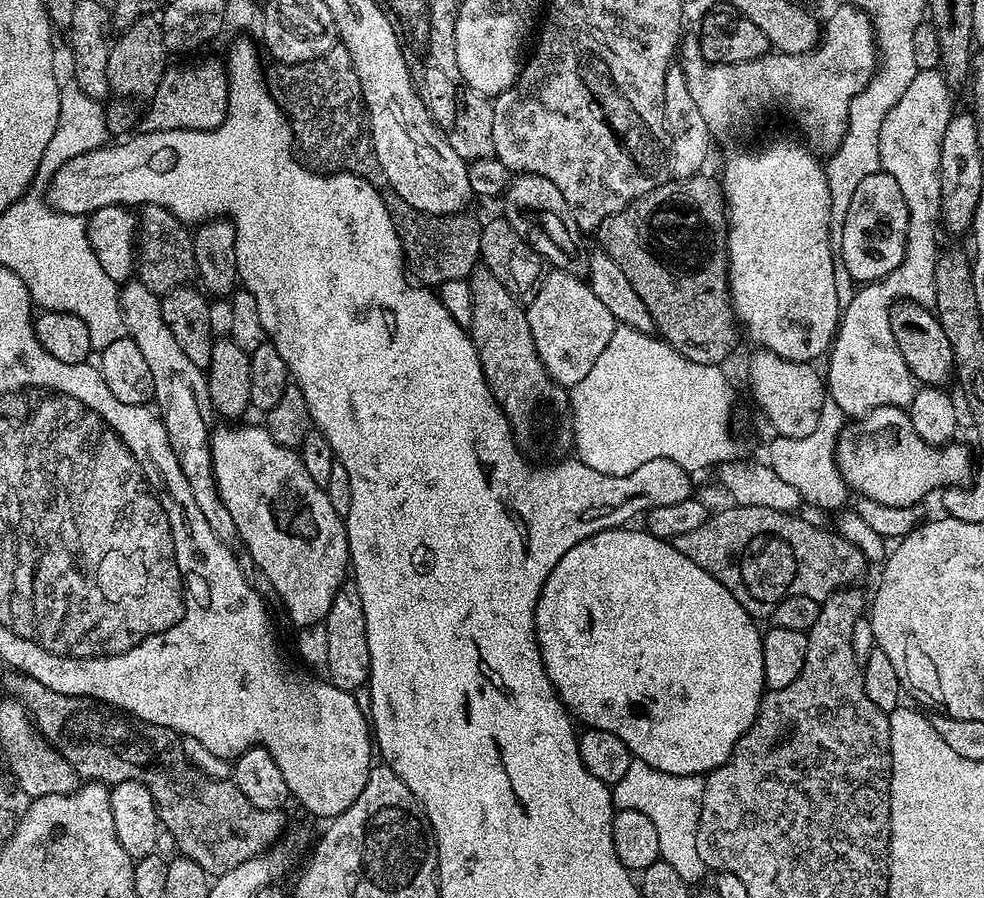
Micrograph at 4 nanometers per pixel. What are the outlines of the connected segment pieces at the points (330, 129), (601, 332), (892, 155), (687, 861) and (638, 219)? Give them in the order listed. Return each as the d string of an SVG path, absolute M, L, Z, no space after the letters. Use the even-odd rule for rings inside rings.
M337 46L310 62L272 62L269 65L266 68L268 88L276 103L284 109L288 125L292 127L295 147L302 156L304 151L303 159L309 165L328 174L341 170L355 172L357 176L365 176L379 190L400 239L407 275L424 286L467 280L481 263L481 221L464 212L454 212L449 216L419 212L394 194L390 182L386 182L386 174L382 174L382 166L378 166L376 153L365 139L366 109L362 86L358 74L352 69L350 54L342 46ZM363 136L364 140L360 140Z
M549 272L535 289L532 305L529 303L526 308L530 334L534 336L538 358L542 358L549 374L560 384L571 386L590 374L594 362L598 362L598 354L606 350L606 342L610 342L618 325L614 314L594 295L587 279L574 273Z
M931 68L919 70L914 82L906 86L902 98L890 106L890 114L886 114L886 122L882 122L882 134L878 136L880 167L898 182L898 190L908 207L908 229L904 243L904 257L898 267L883 280L868 282L864 288L855 293L849 304L843 305L840 326L836 329L836 339L832 341L827 353L828 372L826 371L827 393L831 400L844 412L845 417L859 418L870 410L882 406L904 408L911 404L917 385L914 383L912 371L906 366L902 354L898 350L898 342L894 342L894 334L890 330L890 310L897 300L913 300L922 306L932 308L935 302L935 262L938 255L936 235L942 232L940 211L942 210L942 182L940 181L940 155L942 154L942 138L946 134L946 126L952 121L953 89L944 77L943 71Z
M633 759L622 780L611 785L612 803L617 809L636 808L654 822L658 830L659 859L674 866L689 882L700 880L706 869L698 854L698 822L702 814L704 776L675 776L652 768L646 762Z
M655 188L644 194L642 198L628 204L623 210L608 215L603 222L608 224L608 228L604 228L604 225L600 223L596 229L601 249L610 254L614 258L614 262L621 267L622 272L626 274L627 281L637 291L646 308L650 310L651 318L656 324L659 335L671 347L676 344L676 340L688 340L688 336L720 336L720 332L724 332L724 324L738 324L728 292L727 204L723 203L720 206L720 220L712 220L712 216L704 216L704 212L700 212L700 208L696 208L696 204L692 204L692 200L676 200L676 196L656 196ZM616 220L624 220L624 228L612 228L612 224L616 224Z

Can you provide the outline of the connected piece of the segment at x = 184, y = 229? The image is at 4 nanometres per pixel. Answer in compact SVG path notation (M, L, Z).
M157 204L139 205L134 272L150 291L157 294L185 287L191 281L188 279L196 276L194 246L189 225L174 214L170 214L170 210L166 210L162 206Z

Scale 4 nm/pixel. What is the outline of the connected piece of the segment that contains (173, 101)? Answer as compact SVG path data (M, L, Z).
M202 56L182 66L167 67L158 90L147 103L148 110L138 125L141 132L165 132L168 129L216 129L228 112L227 67L216 58Z

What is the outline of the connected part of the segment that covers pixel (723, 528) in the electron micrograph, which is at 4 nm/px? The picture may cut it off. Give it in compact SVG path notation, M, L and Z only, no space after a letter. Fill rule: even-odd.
M736 504L732 508L724 508L721 512L713 511L702 522L702 526L694 526L694 530L680 532L674 537L676 549L694 566L702 566L706 574L718 578L734 598L754 618L771 617L772 611L791 596L805 596L823 602L834 595L839 588L855 585L870 568L870 561L848 540L847 535L839 531L828 532L827 527L819 528L804 522L800 515L767 509L766 506Z

